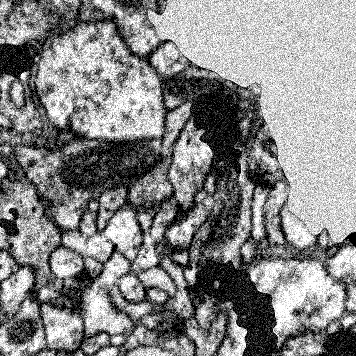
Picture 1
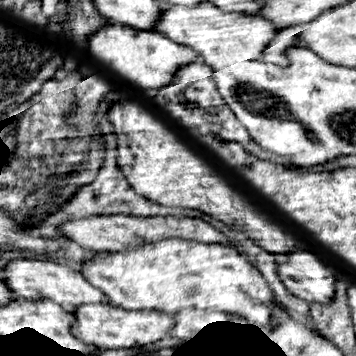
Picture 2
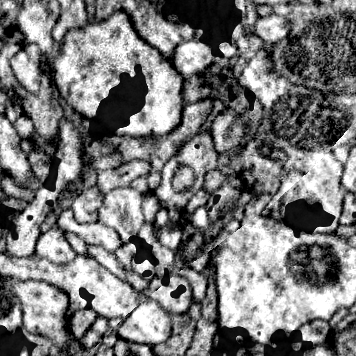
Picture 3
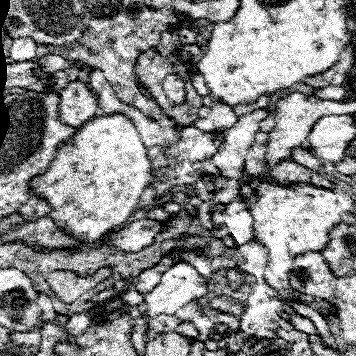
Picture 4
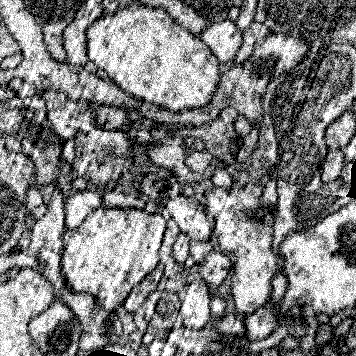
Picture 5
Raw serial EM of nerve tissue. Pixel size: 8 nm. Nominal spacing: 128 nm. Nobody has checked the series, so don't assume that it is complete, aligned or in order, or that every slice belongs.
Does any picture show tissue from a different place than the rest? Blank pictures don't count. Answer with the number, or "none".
2

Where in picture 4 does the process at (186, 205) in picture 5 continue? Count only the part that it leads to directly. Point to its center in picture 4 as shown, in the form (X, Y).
(230, 158)

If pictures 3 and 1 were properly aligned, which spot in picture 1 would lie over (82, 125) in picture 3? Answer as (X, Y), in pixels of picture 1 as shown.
(78, 143)

